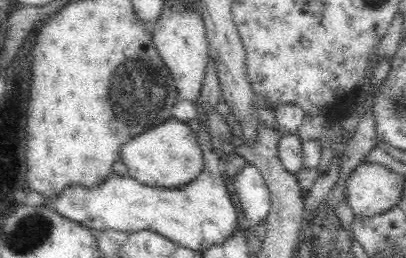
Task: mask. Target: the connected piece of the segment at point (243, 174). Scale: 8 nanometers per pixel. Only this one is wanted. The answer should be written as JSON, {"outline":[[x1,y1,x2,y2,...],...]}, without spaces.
{"outline":[[247,163,233,177,234,193,250,225,264,223,271,208,270,190,260,170]]}

